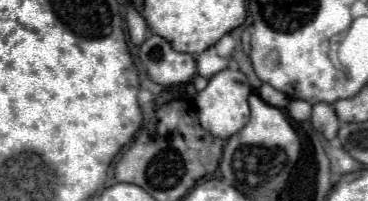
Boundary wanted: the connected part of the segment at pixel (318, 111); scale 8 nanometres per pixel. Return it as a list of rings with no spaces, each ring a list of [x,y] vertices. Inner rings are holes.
[[[315,103],[313,105],[313,113],[311,113],[311,123],[327,139],[335,139],[337,137],[339,119],[337,119],[337,113],[335,113],[333,105],[329,105],[329,103]]]

